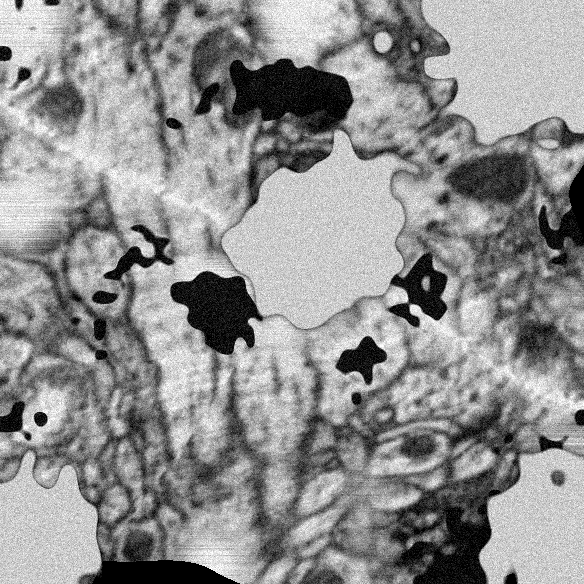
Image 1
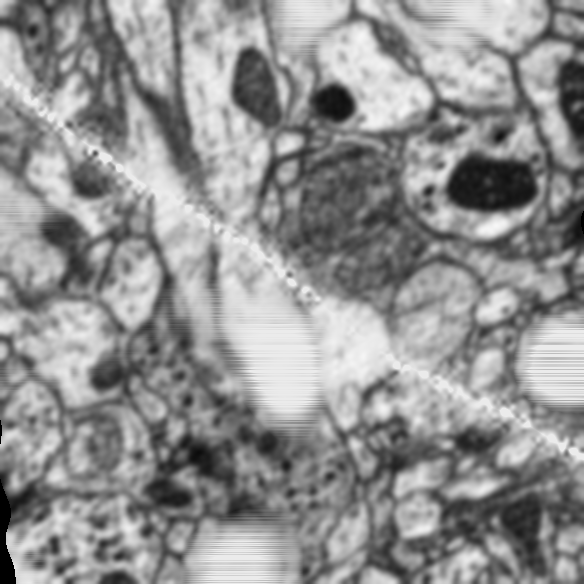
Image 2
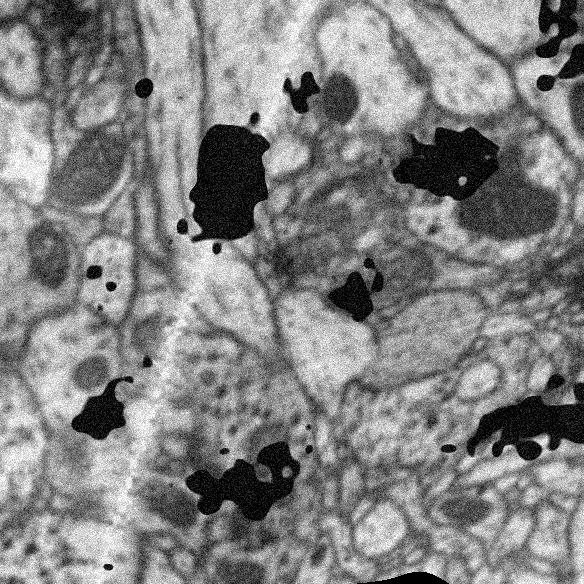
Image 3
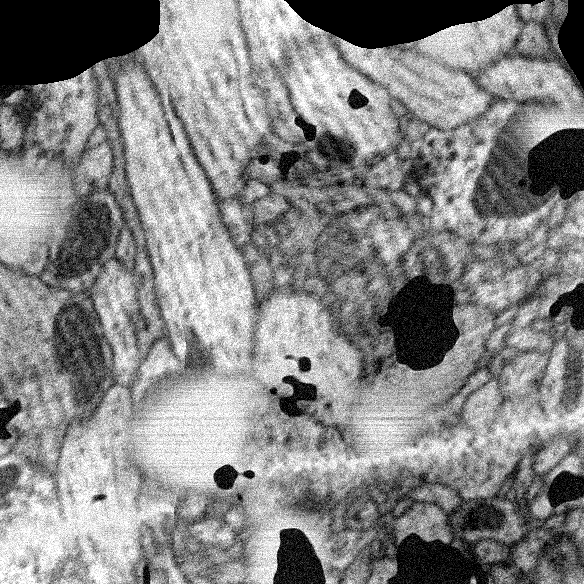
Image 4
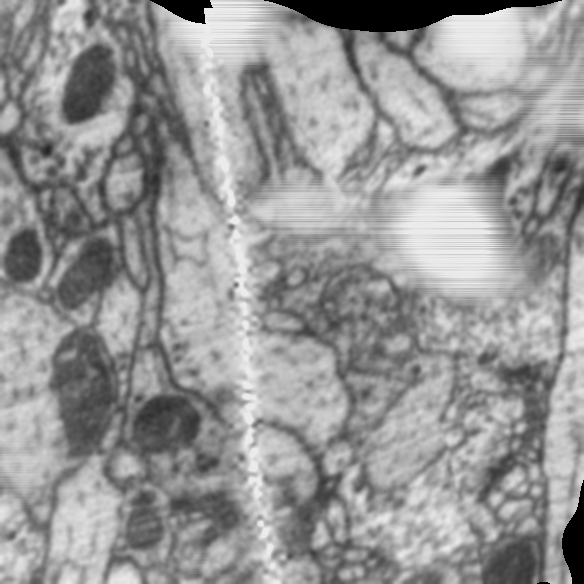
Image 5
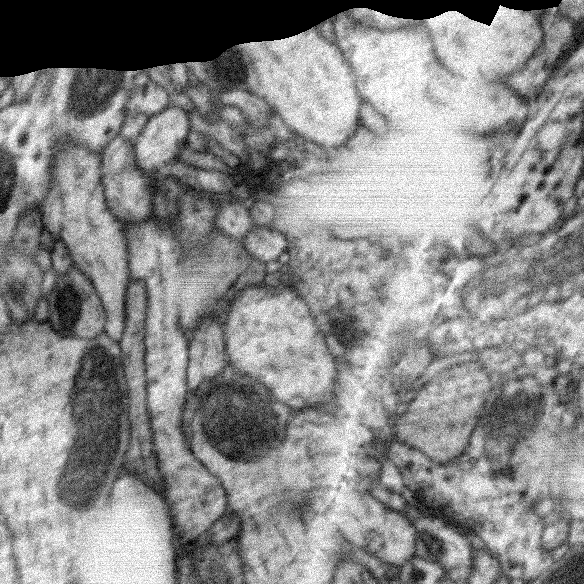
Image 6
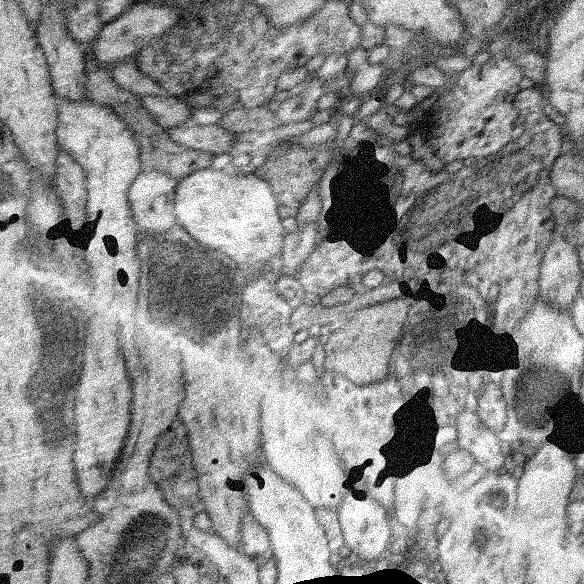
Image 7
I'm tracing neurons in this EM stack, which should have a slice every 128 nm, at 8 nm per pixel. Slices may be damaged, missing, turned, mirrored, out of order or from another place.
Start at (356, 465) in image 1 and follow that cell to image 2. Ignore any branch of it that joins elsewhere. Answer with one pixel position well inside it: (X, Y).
(369, 464)

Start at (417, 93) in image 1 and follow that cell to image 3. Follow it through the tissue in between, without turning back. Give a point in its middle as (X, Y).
(362, 77)

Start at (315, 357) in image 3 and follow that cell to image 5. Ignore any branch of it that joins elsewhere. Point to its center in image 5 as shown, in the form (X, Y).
(285, 375)

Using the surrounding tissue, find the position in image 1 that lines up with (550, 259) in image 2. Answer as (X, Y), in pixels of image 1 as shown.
(530, 253)

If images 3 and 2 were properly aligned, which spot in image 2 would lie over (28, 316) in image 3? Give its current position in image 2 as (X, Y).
(52, 320)

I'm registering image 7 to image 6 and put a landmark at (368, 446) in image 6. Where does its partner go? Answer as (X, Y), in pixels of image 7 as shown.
(298, 371)

